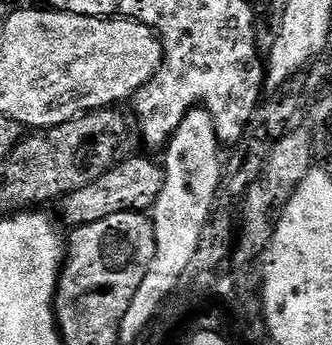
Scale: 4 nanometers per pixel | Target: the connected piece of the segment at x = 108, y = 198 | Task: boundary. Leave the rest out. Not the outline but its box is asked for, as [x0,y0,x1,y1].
[61,155,166,227]

